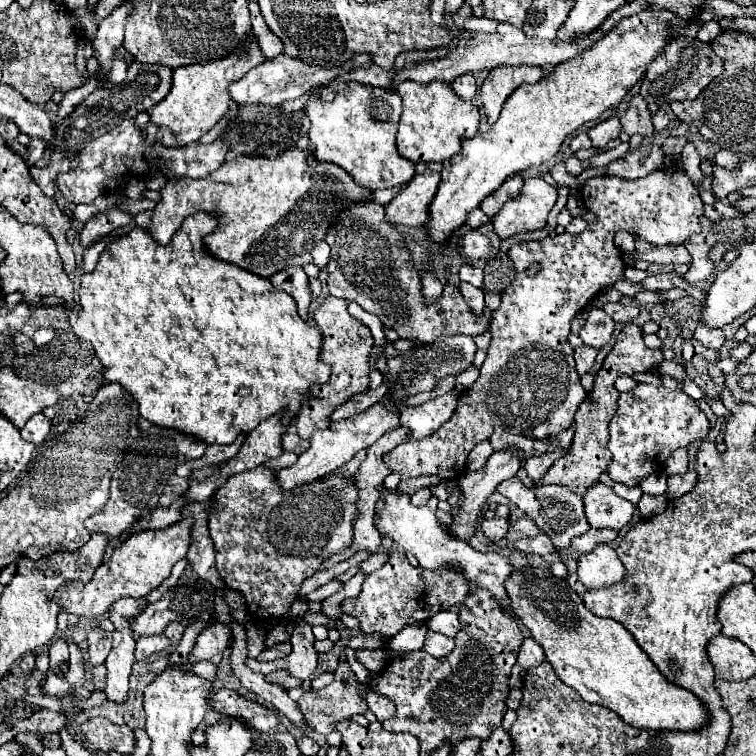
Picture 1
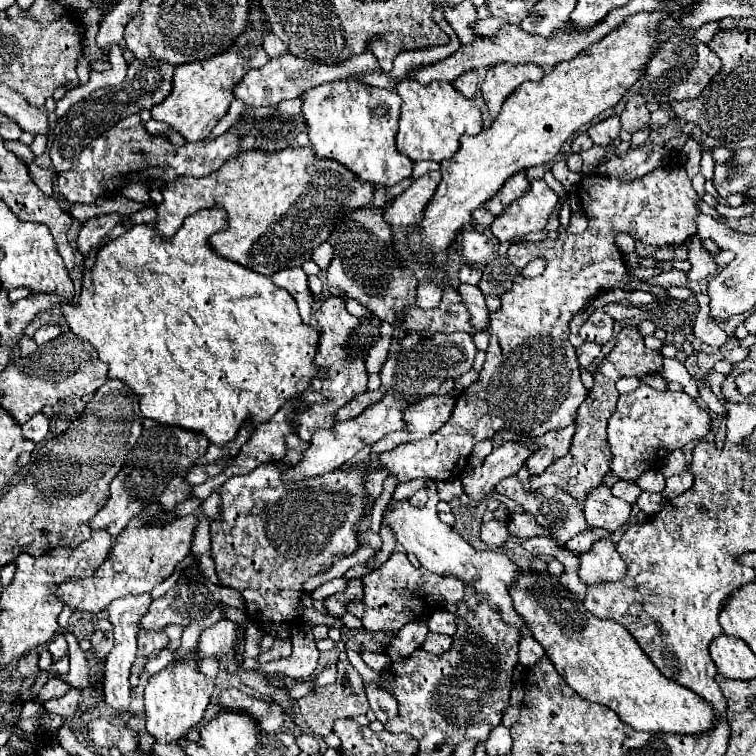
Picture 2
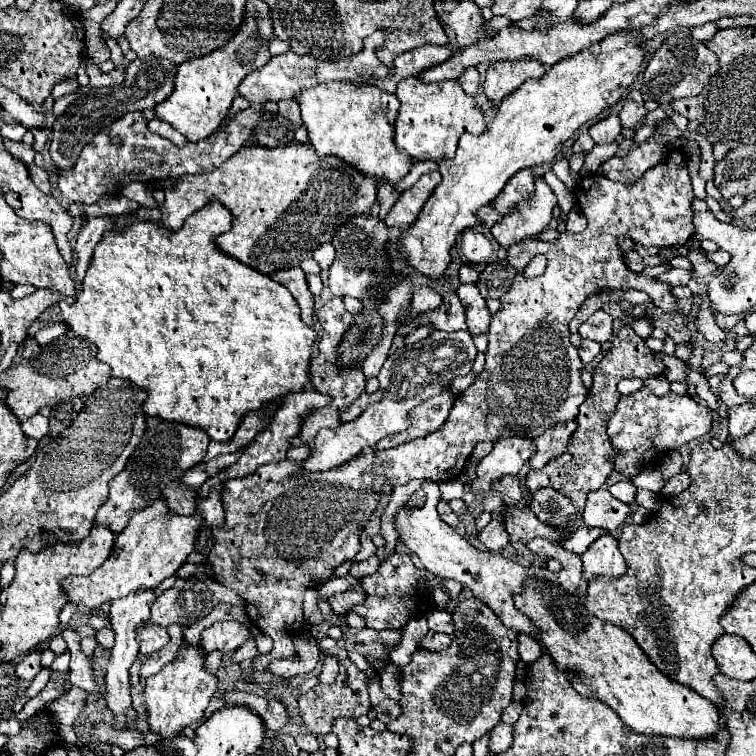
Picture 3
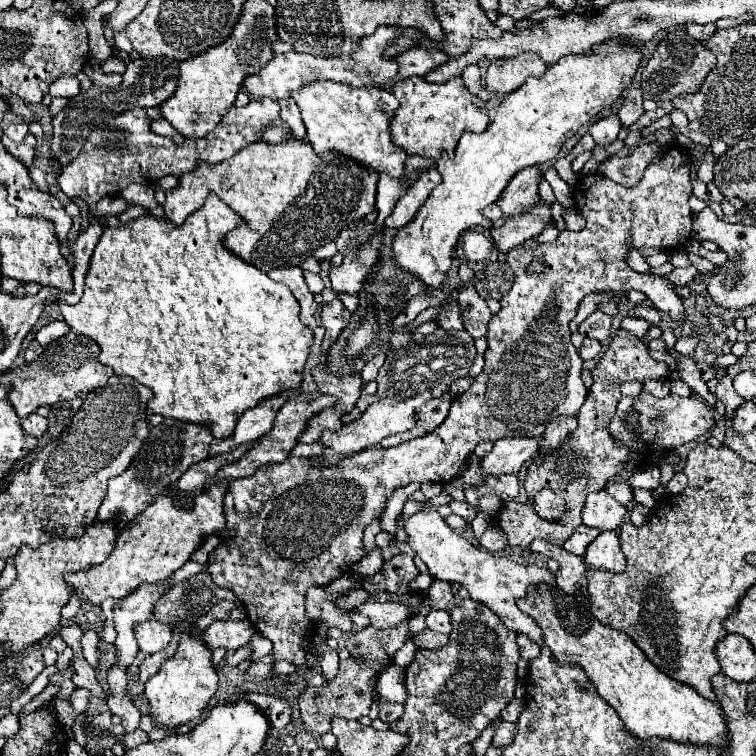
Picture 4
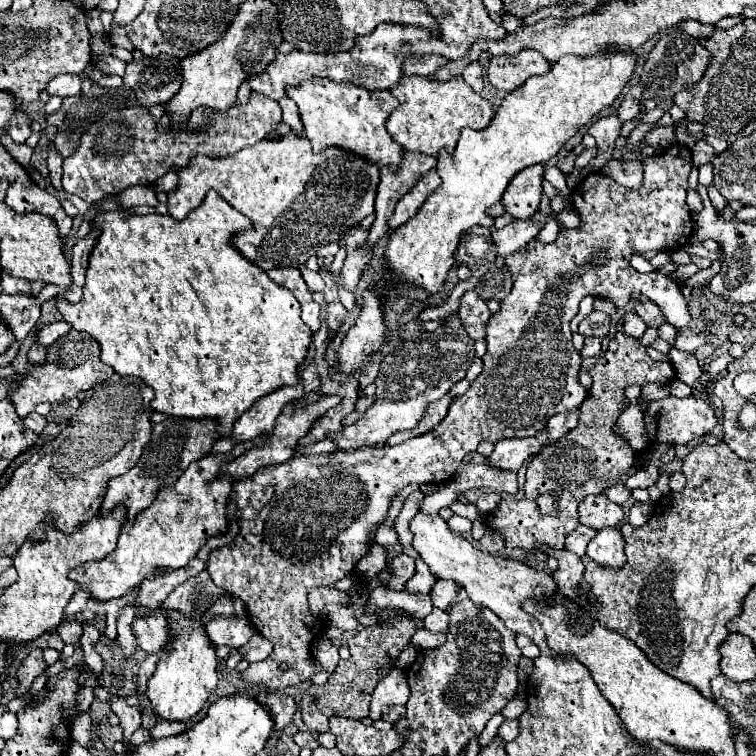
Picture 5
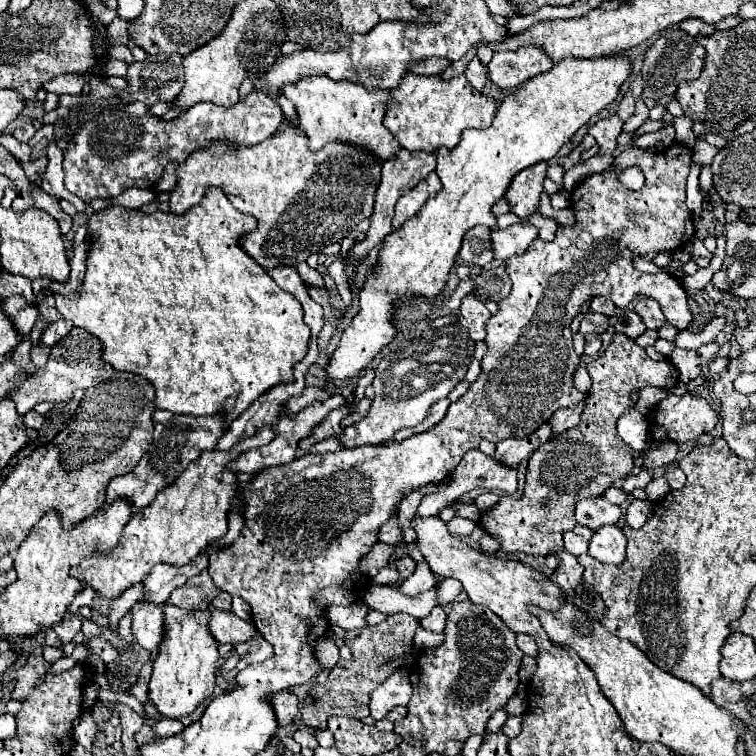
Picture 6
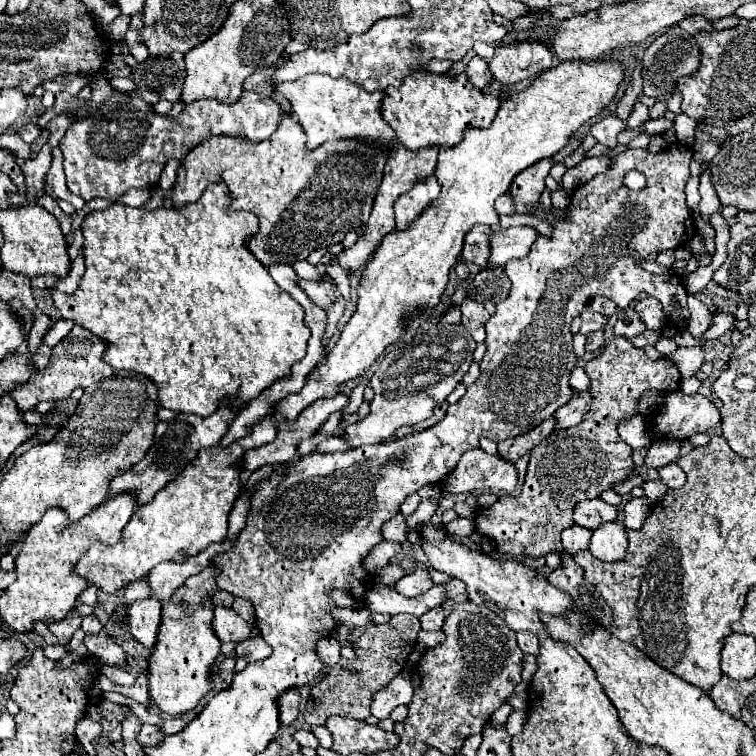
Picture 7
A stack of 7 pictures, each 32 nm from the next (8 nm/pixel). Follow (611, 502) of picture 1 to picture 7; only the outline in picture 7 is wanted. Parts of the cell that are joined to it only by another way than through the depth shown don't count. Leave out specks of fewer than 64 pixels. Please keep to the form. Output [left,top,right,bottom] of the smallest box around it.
[574,498,620,530]

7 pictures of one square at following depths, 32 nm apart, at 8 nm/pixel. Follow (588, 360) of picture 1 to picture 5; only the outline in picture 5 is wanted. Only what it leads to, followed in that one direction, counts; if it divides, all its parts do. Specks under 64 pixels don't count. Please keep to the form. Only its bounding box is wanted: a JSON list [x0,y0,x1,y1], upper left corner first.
[580,338,600,358]

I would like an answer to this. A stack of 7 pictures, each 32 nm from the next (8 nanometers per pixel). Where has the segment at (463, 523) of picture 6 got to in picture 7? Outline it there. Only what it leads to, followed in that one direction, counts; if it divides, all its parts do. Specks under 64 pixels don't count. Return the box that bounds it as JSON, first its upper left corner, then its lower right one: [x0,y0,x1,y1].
[446,518,474,536]

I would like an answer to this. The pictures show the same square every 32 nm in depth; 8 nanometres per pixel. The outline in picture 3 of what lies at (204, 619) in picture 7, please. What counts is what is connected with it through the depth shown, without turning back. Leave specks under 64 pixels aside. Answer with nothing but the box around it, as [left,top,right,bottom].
[144,646,216,742]

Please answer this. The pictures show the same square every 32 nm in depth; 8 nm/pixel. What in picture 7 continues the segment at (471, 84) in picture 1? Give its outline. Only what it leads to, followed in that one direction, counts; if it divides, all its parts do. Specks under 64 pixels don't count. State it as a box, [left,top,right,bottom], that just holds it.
[466,56,492,90]

